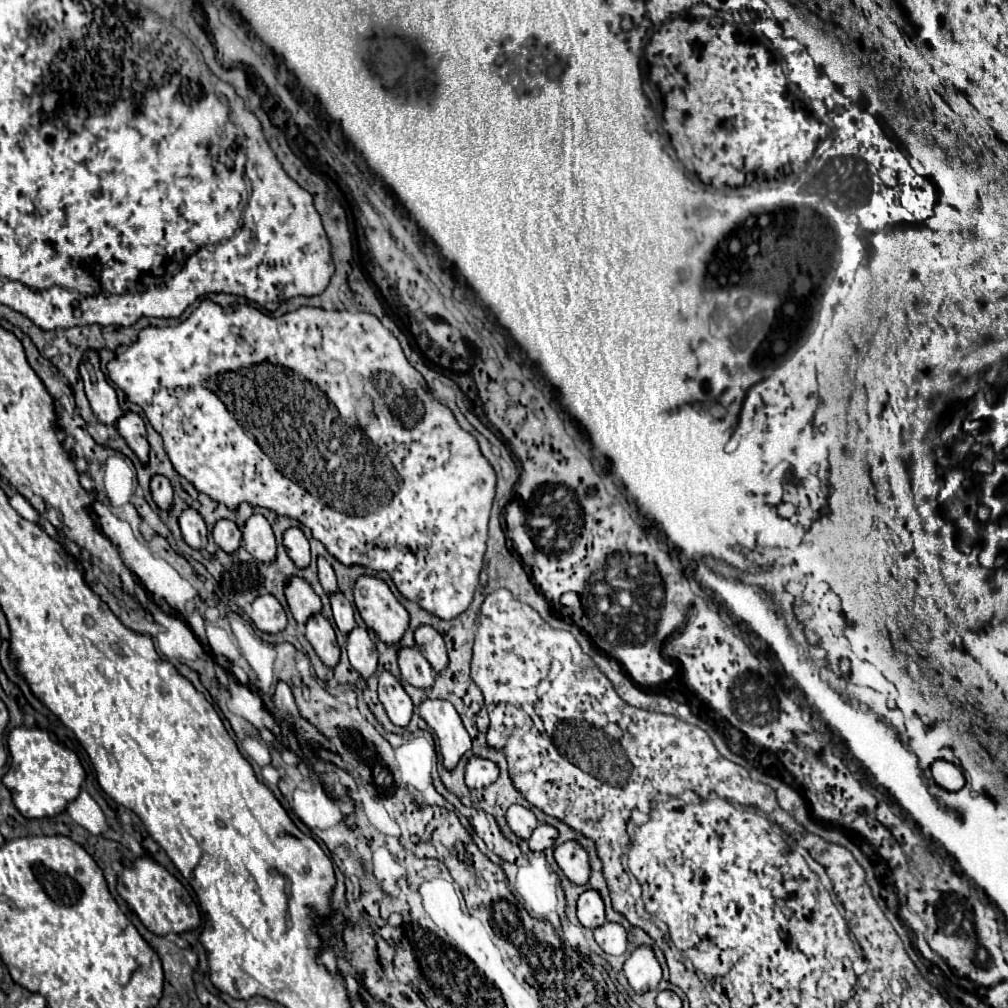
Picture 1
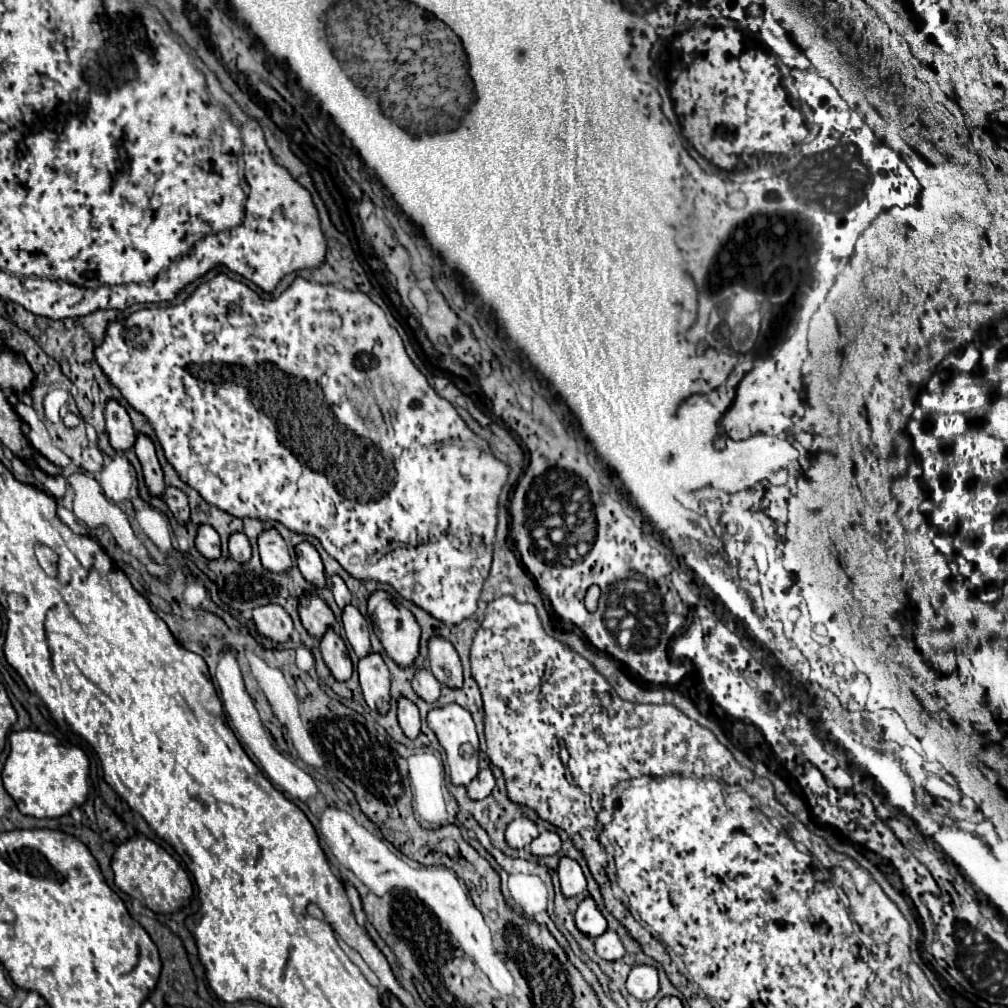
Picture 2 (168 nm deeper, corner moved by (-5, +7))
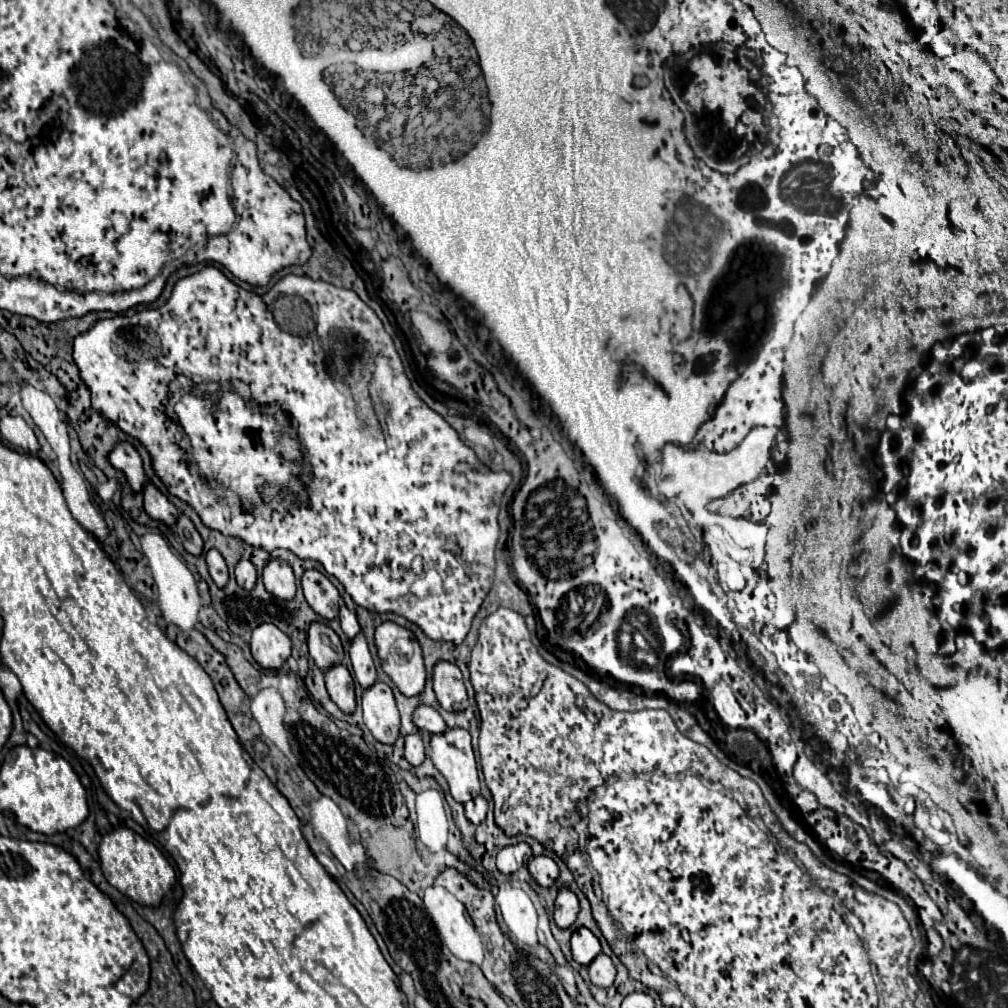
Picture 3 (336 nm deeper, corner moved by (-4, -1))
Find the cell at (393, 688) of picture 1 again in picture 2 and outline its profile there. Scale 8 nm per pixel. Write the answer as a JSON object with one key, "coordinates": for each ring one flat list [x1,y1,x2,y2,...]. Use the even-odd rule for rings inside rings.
{"coordinates":[[408,698,398,700,398,722,400,722,404,734,410,740,418,738,418,734,420,734,420,714,418,714,418,708]]}

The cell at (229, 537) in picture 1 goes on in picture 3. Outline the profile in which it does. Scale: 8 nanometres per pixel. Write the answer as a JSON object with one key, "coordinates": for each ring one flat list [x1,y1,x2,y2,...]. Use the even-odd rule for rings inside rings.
{"coordinates":[[239,560,239,564,235,566,235,578,237,578,237,584,245,590,251,590,255,586,257,570,251,564,251,560]]}

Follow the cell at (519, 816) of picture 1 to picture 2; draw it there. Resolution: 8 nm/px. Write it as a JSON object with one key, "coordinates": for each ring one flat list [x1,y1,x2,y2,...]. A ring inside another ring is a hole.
{"coordinates":[[518,816,508,828,506,828,506,844,510,848,526,848,530,846,530,842,538,836,538,828,532,820,528,820,526,816]]}

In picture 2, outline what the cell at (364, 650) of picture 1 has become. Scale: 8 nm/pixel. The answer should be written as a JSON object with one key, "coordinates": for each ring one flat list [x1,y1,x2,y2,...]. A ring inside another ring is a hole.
{"coordinates":[[368,654,358,662,364,700,372,710,386,714,390,710,390,672,380,654]]}

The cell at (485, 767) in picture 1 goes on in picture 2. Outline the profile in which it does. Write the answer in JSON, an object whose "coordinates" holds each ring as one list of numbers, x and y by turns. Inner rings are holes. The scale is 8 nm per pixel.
{"coordinates":[[480,770,476,780,472,780,472,784,468,784,468,796,472,800,484,800,494,790,494,784,496,784,496,780,494,780,492,772,490,770]]}

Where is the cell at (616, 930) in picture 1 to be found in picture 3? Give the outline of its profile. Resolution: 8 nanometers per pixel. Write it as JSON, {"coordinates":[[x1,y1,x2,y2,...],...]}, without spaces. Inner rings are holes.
{"coordinates":[[607,954,595,956,595,960,589,964,589,978,595,986,611,986,615,980,615,964]]}

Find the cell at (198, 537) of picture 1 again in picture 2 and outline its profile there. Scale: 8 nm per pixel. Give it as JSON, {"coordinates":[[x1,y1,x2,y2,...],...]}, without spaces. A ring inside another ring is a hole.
{"coordinates":[[204,524,204,528,198,528,196,548,208,560,220,558,220,536,216,536,216,530,208,528,208,524]]}

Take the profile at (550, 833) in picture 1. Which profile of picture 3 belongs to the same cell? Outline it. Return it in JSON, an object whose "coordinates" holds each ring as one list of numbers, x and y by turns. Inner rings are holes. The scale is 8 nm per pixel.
{"coordinates":[[539,854,529,860,529,872,541,886,553,886,553,882,559,876,559,866,555,864,553,858]]}

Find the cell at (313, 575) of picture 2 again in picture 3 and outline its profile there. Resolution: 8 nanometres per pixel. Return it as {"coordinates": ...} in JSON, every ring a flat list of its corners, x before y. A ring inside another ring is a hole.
{"coordinates":[[315,568,305,570,301,576,301,588,303,588,303,594,305,594,309,606,319,616,323,616,327,620,337,616,341,598,339,598,337,588,331,584,331,580,325,574,321,574]]}

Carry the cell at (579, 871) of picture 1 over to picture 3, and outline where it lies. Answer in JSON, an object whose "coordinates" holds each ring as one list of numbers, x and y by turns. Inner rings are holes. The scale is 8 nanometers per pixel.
{"coordinates":[[563,886,557,894,557,900,555,900,555,912,553,912,555,924,559,928,569,928,575,922,577,912,579,912,577,896,571,892,569,886]]}

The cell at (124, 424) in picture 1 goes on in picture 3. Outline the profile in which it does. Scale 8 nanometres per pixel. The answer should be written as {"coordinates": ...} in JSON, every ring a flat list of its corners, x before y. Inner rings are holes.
{"coordinates":[[147,480,143,486,143,498,145,498,145,512,153,520,161,520,169,526,175,526,175,520,179,516,177,508,167,500,165,494,161,494,161,490,151,480]]}

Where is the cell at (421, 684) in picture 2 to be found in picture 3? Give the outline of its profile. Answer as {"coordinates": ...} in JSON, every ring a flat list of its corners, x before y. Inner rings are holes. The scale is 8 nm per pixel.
{"coordinates":[[419,704,417,706,417,710,413,714,413,722,415,722,415,726,429,730,431,734,439,734,439,732,443,732,447,728,445,720,439,714,439,710,429,706,429,704]]}

